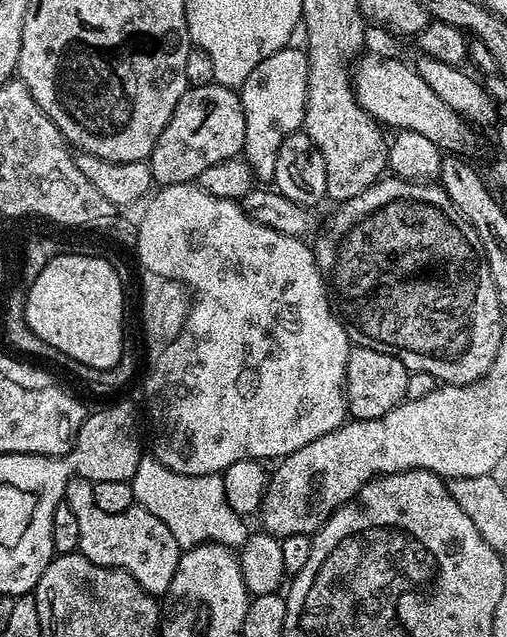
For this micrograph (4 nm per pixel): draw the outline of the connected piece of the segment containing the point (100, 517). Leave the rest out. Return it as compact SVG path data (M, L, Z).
M73 477L67 481L63 497L73 508L77 516L77 525L81 532L78 553L93 564L117 568L129 572L133 580L145 592L156 596L166 595L169 584L173 584L173 572L177 564L181 547L173 540L173 532L153 516L144 506L138 504L125 508L125 512L101 512L93 500L93 488L87 478Z

